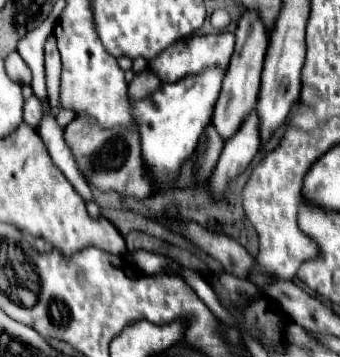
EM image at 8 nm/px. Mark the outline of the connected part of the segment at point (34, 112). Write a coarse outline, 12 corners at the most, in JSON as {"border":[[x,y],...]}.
{"border":[[29,97],[23,107],[23,121],[37,127],[41,105],[37,97]]}

